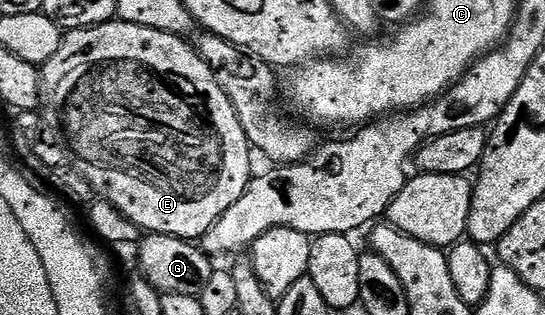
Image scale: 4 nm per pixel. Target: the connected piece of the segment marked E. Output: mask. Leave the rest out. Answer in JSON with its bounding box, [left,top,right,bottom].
[40,19,254,239]

